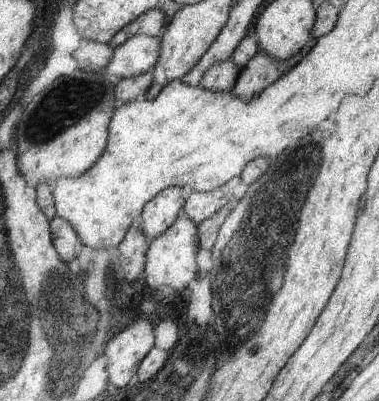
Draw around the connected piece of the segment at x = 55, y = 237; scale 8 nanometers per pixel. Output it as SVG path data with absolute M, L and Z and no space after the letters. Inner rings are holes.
M55 216L50 221L51 237L58 256L68 264L85 249L73 226L65 219Z

